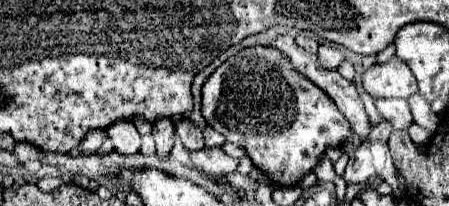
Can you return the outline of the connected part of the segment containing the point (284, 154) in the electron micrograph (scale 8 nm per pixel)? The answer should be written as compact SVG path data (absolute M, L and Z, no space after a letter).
M262 45L238 51L208 77L202 87L202 115L214 131L244 147L254 165L278 187L296 185L316 167L328 147L340 147L340 143L352 133L346 117L320 87L312 85L312 81L308 81L302 73L296 73L296 69L286 63L284 53Z

